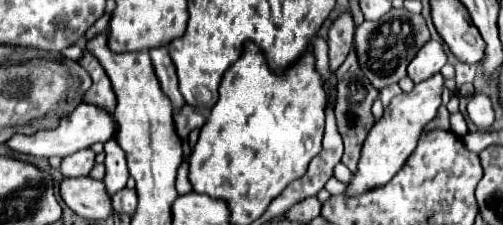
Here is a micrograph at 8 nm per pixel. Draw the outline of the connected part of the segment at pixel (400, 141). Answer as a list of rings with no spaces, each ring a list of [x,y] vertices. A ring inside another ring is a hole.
[[[435,74],[421,84],[415,84],[415,88],[409,94],[399,94],[391,100],[391,104],[385,108],[383,116],[379,118],[379,122],[375,122],[375,126],[371,128],[371,132],[363,142],[357,172],[353,174],[345,190],[345,196],[359,196],[369,188],[373,190],[381,184],[387,184],[401,170],[405,160],[413,154],[423,128],[437,114],[437,108],[441,106],[441,90],[443,90],[443,76]]]

